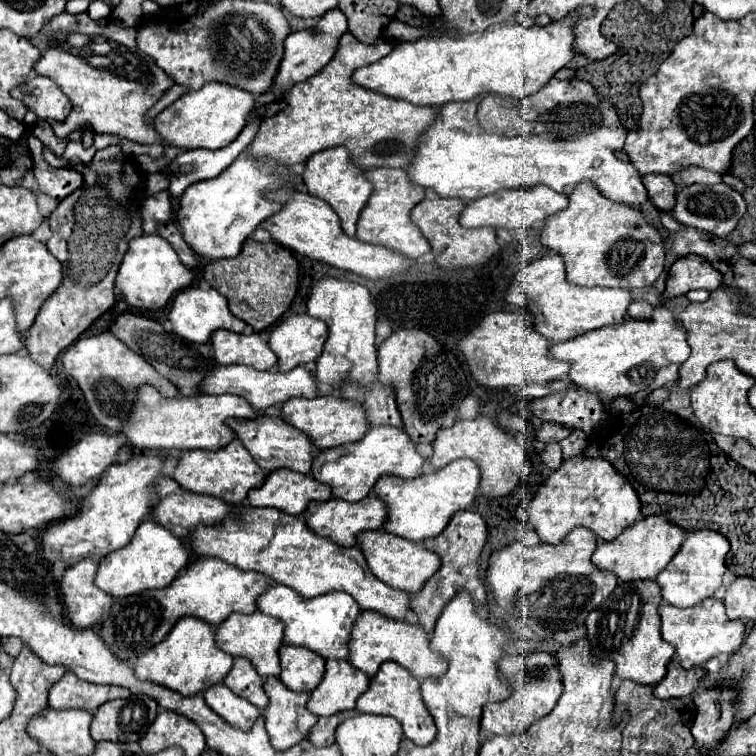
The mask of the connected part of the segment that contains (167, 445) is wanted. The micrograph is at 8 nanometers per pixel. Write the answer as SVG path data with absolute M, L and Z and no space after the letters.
M152 385L138 389L132 417L124 423L122 433L140 449L224 449L236 433L226 425L230 417L252 419L252 405L240 395L196 395L196 397L162 397Z

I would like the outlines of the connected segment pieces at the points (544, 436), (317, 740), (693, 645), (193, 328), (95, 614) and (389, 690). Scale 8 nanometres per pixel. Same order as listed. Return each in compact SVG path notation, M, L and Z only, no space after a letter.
M544 421L544 423L540 425L538 433L536 433L536 439L548 445L548 443L558 443L558 441L566 439L570 433L572 433L570 429L564 429L564 427L558 425L558 423L548 423L548 421Z
M352 709L352 711L342 711L342 713L336 713L336 715L330 715L330 717L318 717L318 723L316 723L314 729L310 731L308 739L310 739L314 745L318 745L318 747L334 743L334 731L336 731L336 727L338 727L344 719L348 719L348 717L356 715L356 713L358 713L358 711Z
M710 597L702 603L680 609L668 603L660 603L660 617L662 617L662 637L670 645L676 647L676 657L684 669L698 667L720 653L734 653L744 643L746 625L742 621L732 621L726 615L726 607L720 599Z
M204 279L200 281L200 286L190 286L174 297L168 319L174 327L174 333L192 343L208 343L210 335L216 329L228 329L234 333L242 333L246 327L246 323L242 319L238 319L230 313L226 299L218 291L214 291L214 288Z
M82 559L70 565L60 581L66 615L74 627L86 629L102 619L112 607L112 595L100 591L94 583L96 559Z
M386 661L380 667L380 671L372 677L368 691L364 695L360 695L360 699L356 701L356 709L360 713L376 713L376 715L396 717L404 727L404 735L410 741L414 741L416 745L428 745L436 737L434 719L432 719L432 715L428 713L428 709L422 701L420 681L406 667L402 667L394 661Z

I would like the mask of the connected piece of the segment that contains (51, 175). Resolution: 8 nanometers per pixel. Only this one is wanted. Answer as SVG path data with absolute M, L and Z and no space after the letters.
M34 135L28 137L28 147L34 159L32 171L36 175L40 193L46 193L56 201L62 201L64 197L68 197L72 191L76 191L82 185L82 175L76 173L74 169L56 169L44 163L44 157L42 157L44 145Z

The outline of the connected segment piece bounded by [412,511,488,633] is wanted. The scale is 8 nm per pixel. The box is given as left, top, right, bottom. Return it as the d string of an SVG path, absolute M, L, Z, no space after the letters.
M458 511L458 513L454 513L450 523L446 525L446 529L438 537L432 537L432 539L424 541L424 547L430 549L430 551L436 551L440 555L440 559L442 559L442 567L426 581L422 591L416 593L414 599L412 599L412 609L418 613L420 623L426 627L428 633L432 633L434 623L440 617L444 605L460 589L466 589L472 595L472 601L476 605L484 605L484 601L486 601L486 587L484 587L482 577L480 577L478 559L480 559L480 553L482 553L486 541L488 541L486 523L480 517L480 513L474 513L474 511Z

